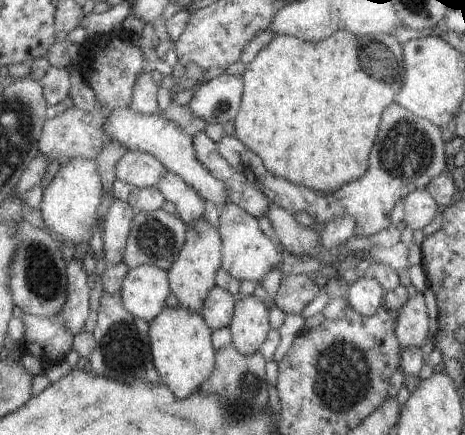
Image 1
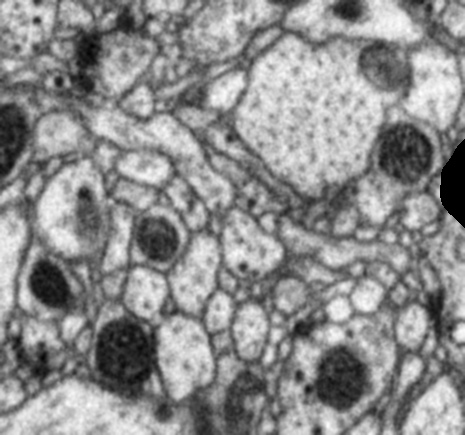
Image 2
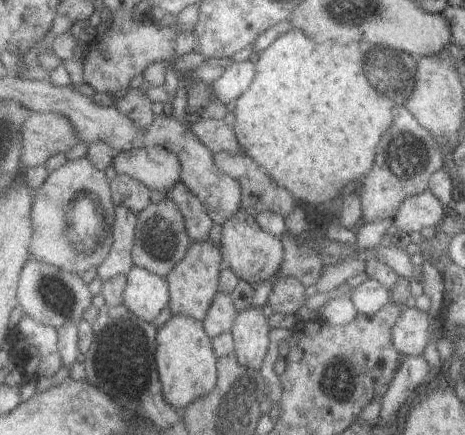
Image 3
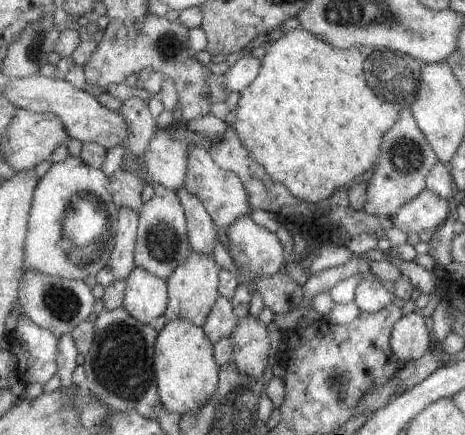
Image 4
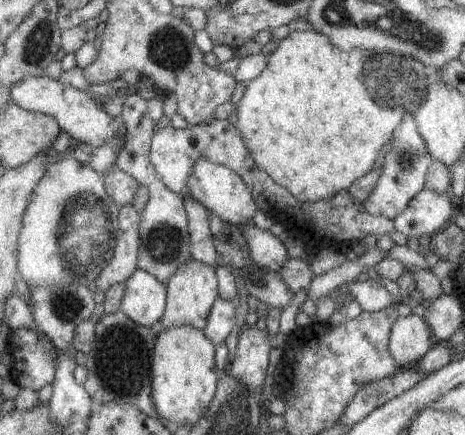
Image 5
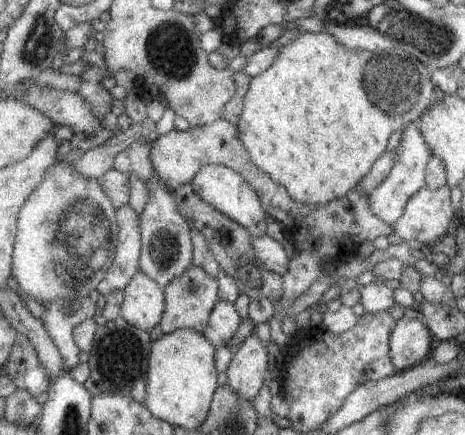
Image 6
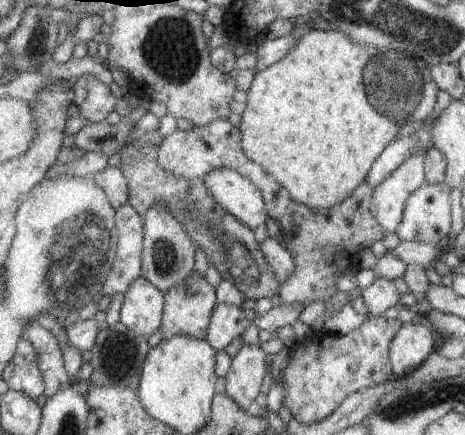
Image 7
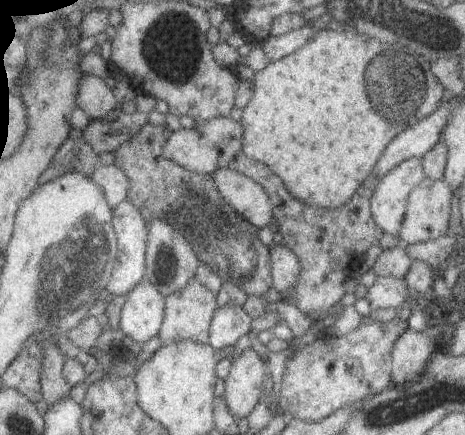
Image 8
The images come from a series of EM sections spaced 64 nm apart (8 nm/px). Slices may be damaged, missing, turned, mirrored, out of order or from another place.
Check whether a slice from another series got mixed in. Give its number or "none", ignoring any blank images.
none

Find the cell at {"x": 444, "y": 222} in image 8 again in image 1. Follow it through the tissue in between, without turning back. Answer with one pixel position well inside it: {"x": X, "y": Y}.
{"x": 419, "y": 209}

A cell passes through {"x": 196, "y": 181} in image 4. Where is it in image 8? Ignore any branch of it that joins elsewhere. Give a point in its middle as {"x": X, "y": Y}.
{"x": 248, "y": 199}

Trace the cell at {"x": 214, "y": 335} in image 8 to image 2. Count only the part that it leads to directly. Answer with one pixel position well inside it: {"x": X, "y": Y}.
{"x": 219, "y": 313}

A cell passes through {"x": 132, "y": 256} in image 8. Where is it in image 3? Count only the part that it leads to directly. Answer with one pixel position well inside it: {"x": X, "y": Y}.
{"x": 119, "y": 261}

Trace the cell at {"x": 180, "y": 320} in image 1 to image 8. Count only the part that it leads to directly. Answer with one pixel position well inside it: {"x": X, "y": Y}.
{"x": 177, "y": 386}

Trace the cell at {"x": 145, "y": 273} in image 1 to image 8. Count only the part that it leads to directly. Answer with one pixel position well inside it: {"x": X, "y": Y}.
{"x": 141, "y": 318}

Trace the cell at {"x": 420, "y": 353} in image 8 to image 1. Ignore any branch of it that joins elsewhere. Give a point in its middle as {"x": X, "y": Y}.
{"x": 412, "y": 327}

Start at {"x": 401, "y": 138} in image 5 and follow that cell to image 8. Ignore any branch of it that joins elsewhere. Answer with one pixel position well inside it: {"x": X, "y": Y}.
{"x": 389, "y": 209}

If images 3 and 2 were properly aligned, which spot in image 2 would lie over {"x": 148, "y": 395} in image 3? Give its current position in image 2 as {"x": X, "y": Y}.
{"x": 148, "y": 395}

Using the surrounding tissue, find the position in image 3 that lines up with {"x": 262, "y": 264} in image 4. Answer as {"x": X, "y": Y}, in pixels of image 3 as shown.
{"x": 262, "y": 264}

